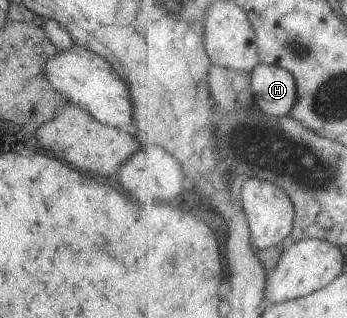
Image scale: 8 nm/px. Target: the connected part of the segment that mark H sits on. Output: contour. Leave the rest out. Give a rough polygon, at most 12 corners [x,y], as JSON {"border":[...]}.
{"border":[[261,63],[253,88],[261,112],[287,117],[300,101],[296,74]]}

